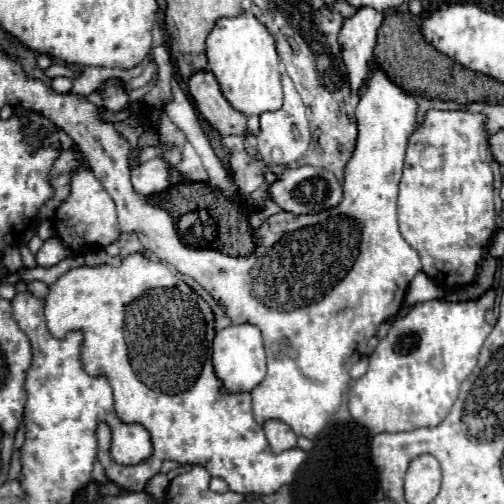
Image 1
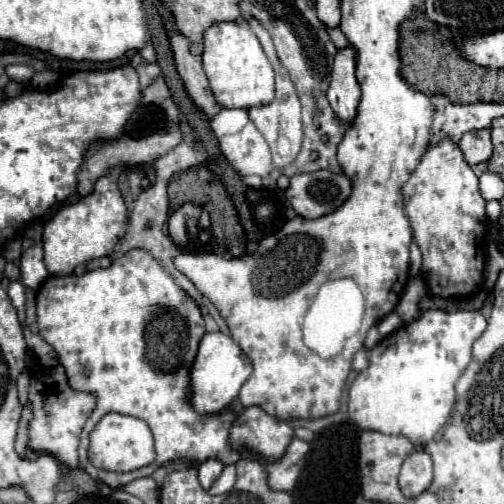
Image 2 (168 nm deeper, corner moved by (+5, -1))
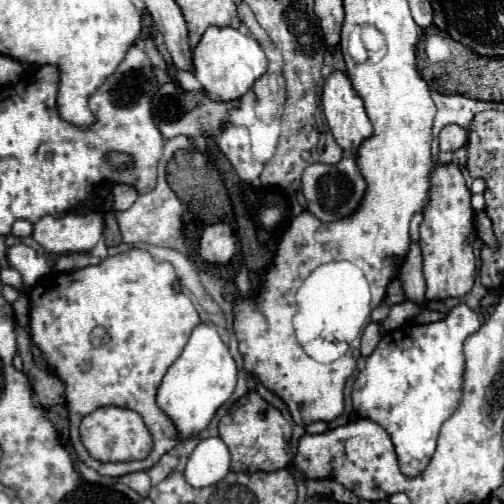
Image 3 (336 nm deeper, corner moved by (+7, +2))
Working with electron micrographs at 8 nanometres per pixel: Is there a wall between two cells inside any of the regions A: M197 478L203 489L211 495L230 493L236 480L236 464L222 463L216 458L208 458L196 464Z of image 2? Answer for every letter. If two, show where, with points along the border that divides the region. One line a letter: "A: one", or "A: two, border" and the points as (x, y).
A: two, border (225, 464), (219, 475), (207, 489)

